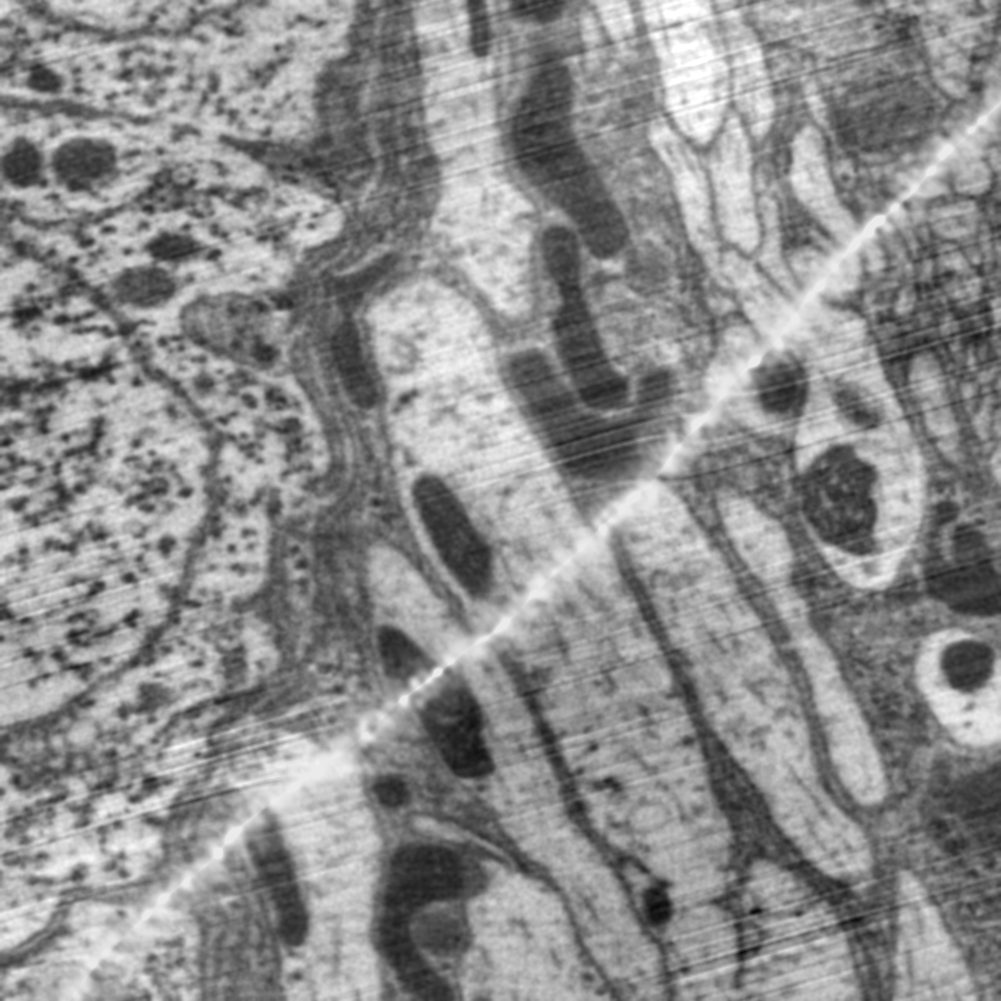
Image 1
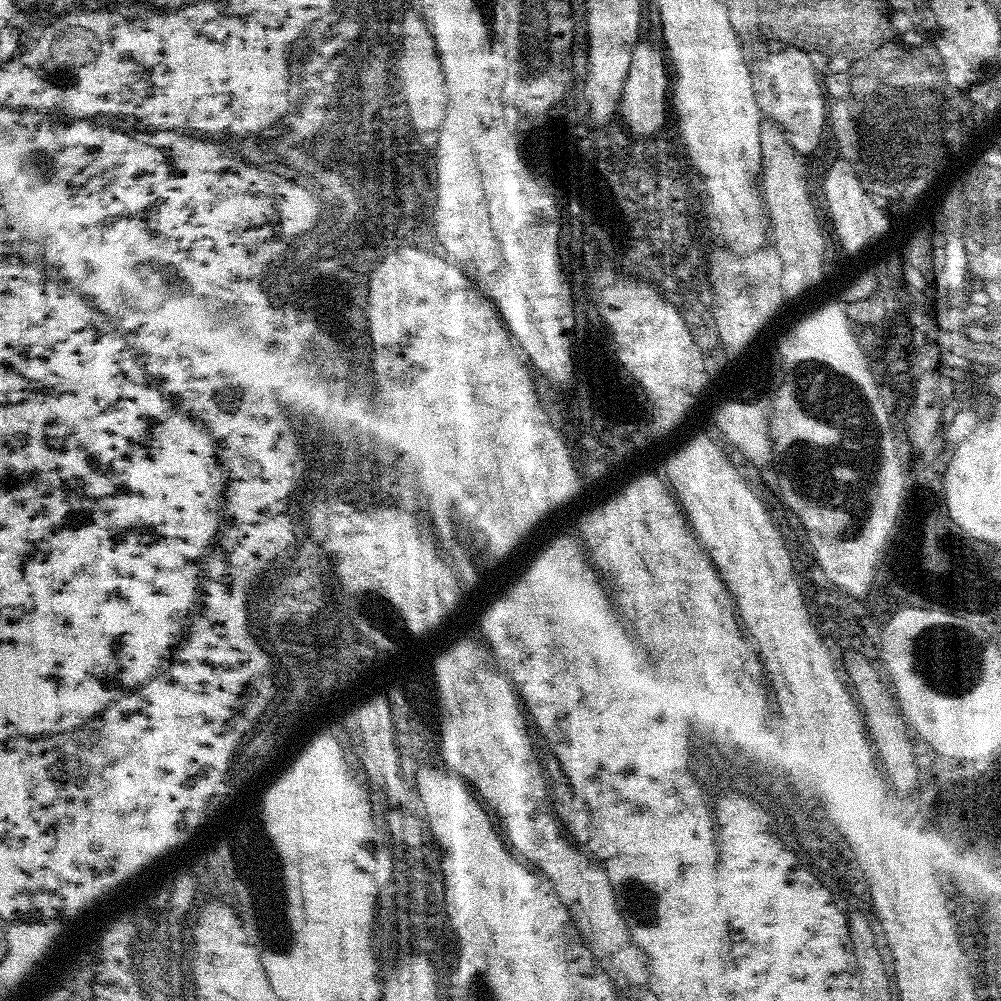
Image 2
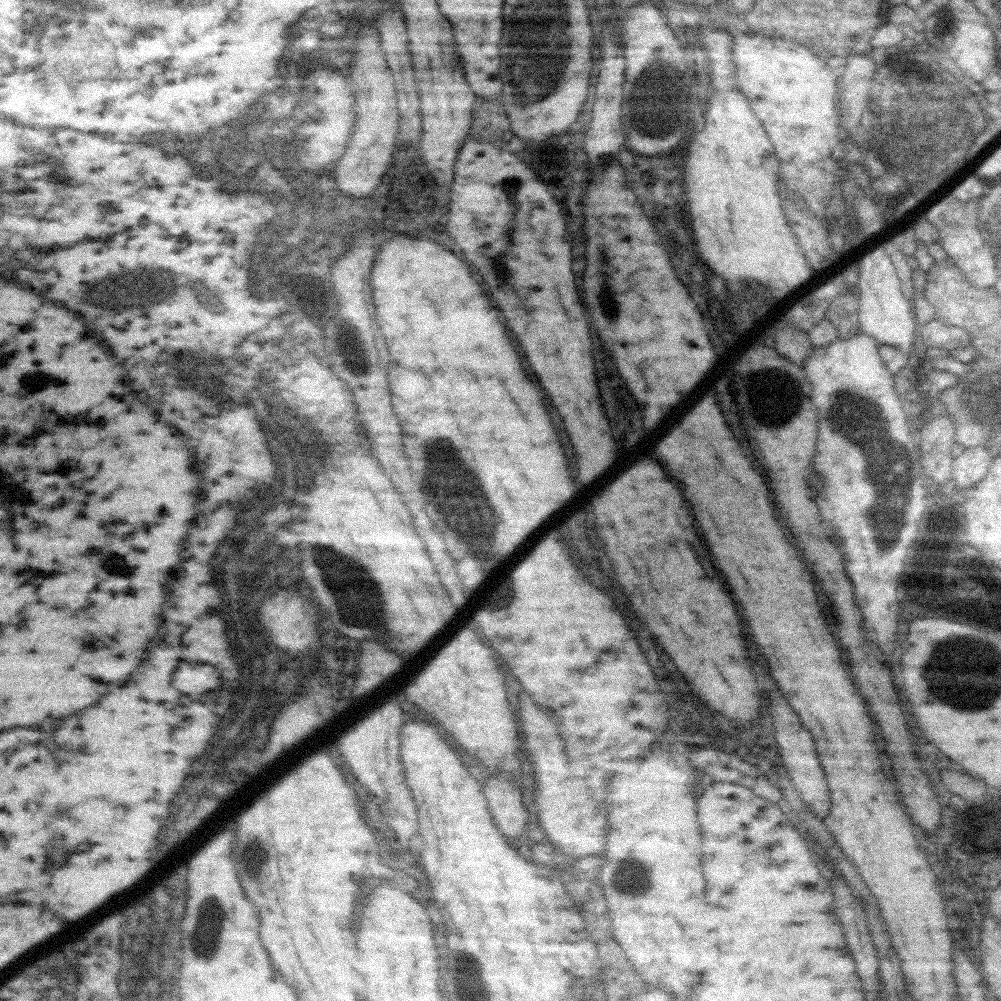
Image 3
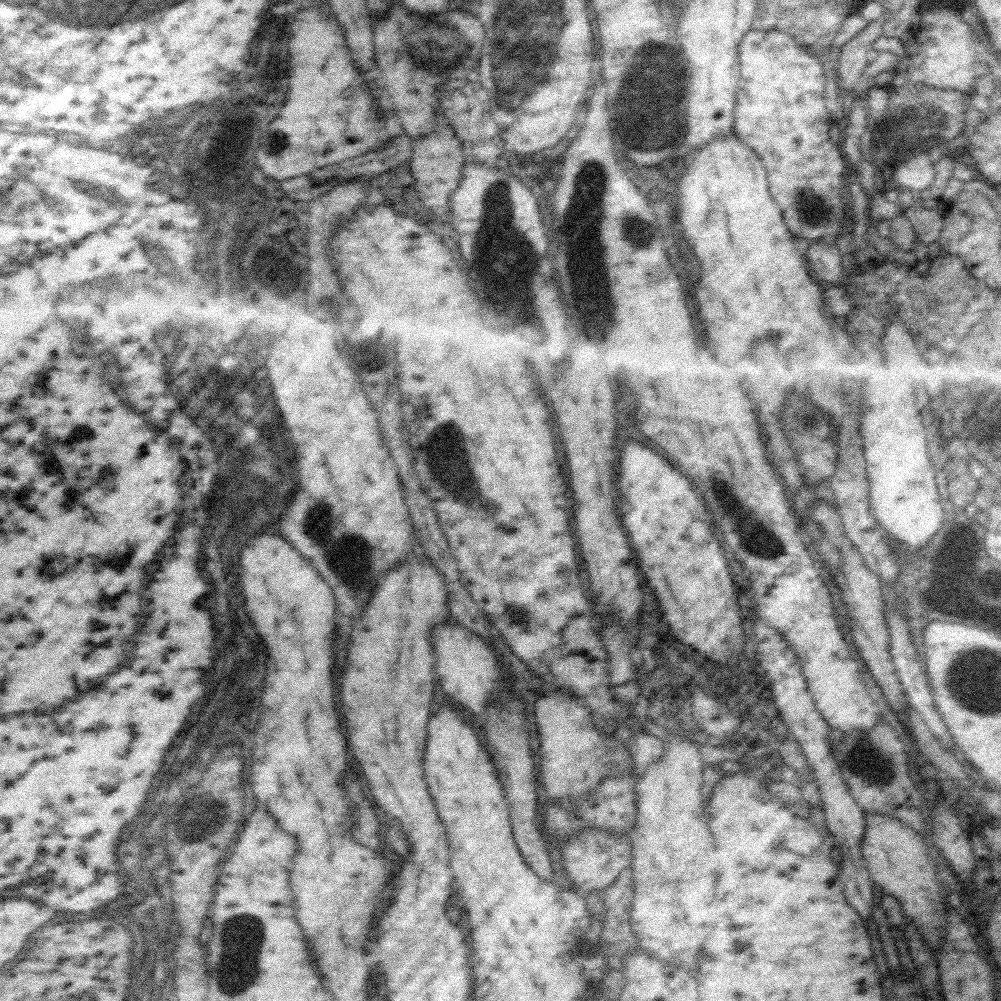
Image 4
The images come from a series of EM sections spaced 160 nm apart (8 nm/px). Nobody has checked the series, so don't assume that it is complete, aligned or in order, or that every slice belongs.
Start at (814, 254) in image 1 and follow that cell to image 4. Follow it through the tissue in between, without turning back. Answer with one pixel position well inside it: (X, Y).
(823, 258)

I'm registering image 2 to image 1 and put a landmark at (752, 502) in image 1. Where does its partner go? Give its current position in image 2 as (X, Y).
(714, 477)

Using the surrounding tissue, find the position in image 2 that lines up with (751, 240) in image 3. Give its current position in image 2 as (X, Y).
(753, 244)

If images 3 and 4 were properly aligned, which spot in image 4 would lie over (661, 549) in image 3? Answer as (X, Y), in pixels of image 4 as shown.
(683, 563)

